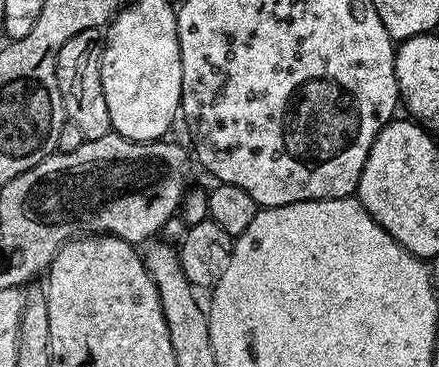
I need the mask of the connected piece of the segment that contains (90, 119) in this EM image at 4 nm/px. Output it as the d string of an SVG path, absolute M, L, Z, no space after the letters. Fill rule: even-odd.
M98 29L77 32L61 48L55 57L55 83L59 85L63 113L77 128L81 128L84 139L92 142L112 133L109 120L109 104L105 104L105 92L101 88L101 52L103 38Z

